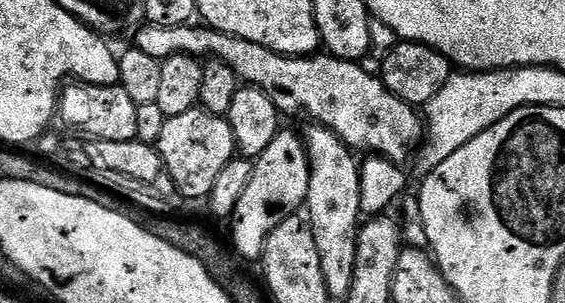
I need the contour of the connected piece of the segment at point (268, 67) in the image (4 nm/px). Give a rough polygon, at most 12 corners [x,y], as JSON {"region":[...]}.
{"region":[[204,24],[136,31],[164,60],[221,58],[282,115],[350,150],[414,157],[427,133],[361,62],[288,58]]}

